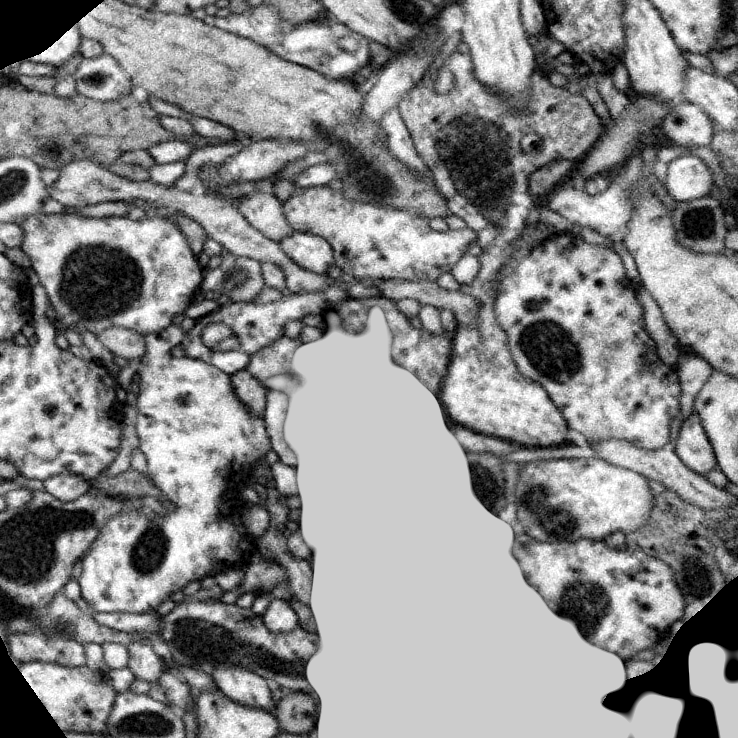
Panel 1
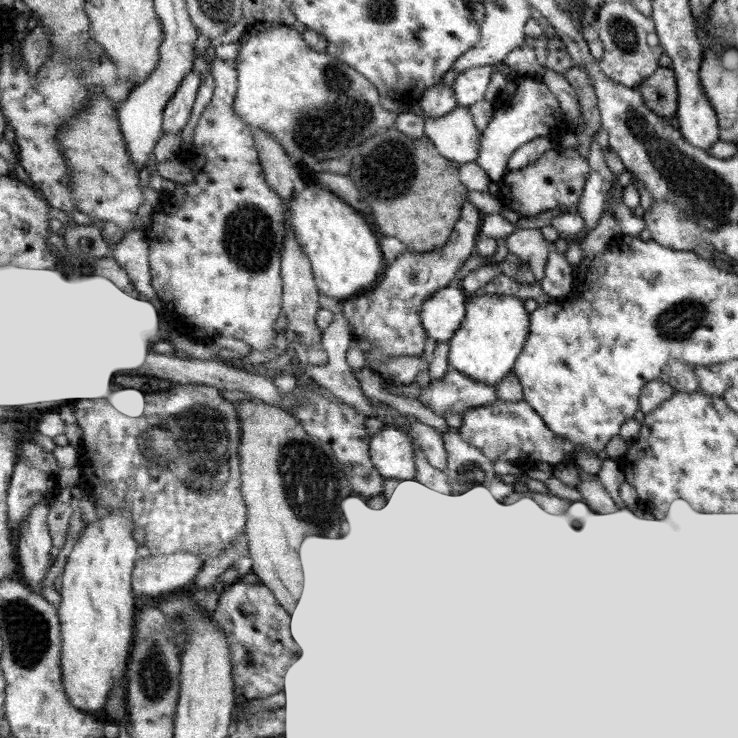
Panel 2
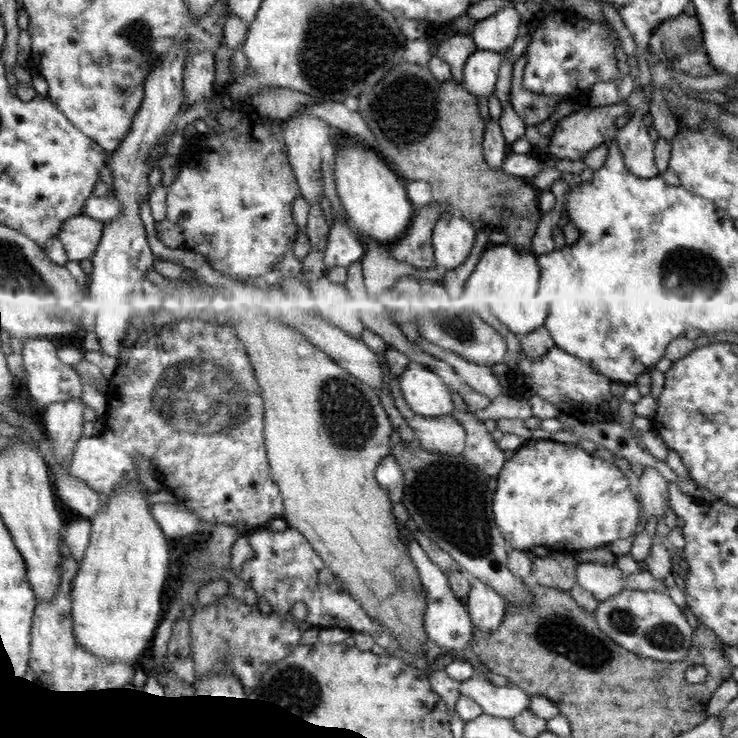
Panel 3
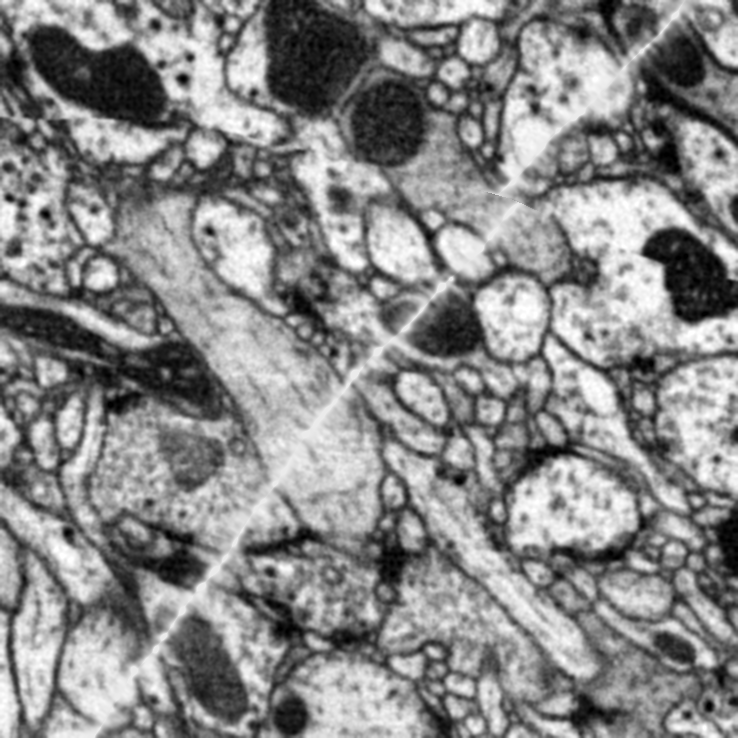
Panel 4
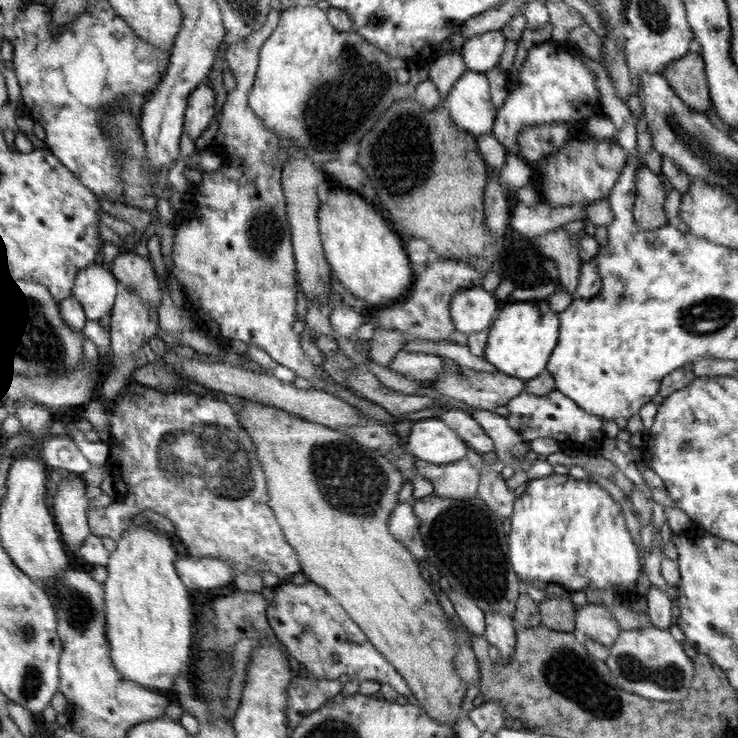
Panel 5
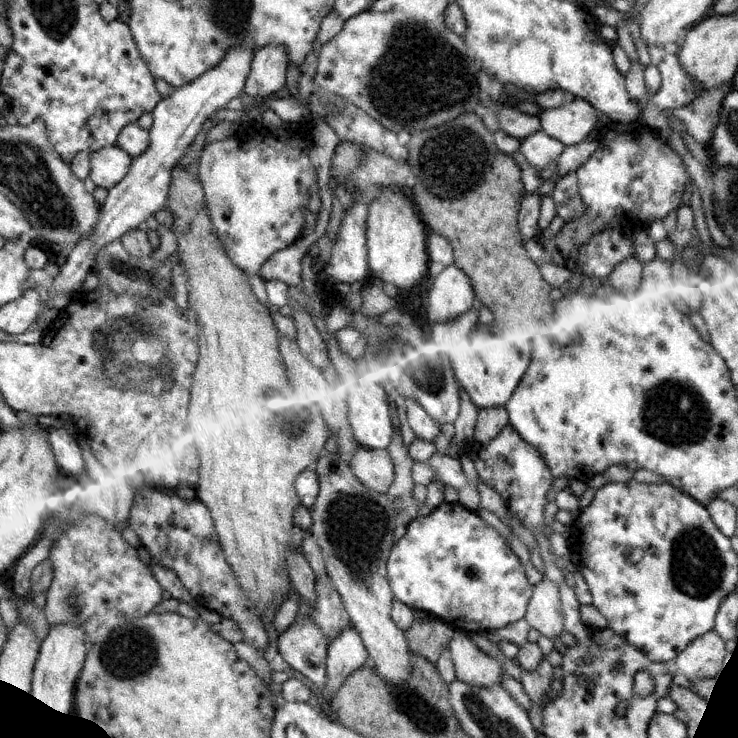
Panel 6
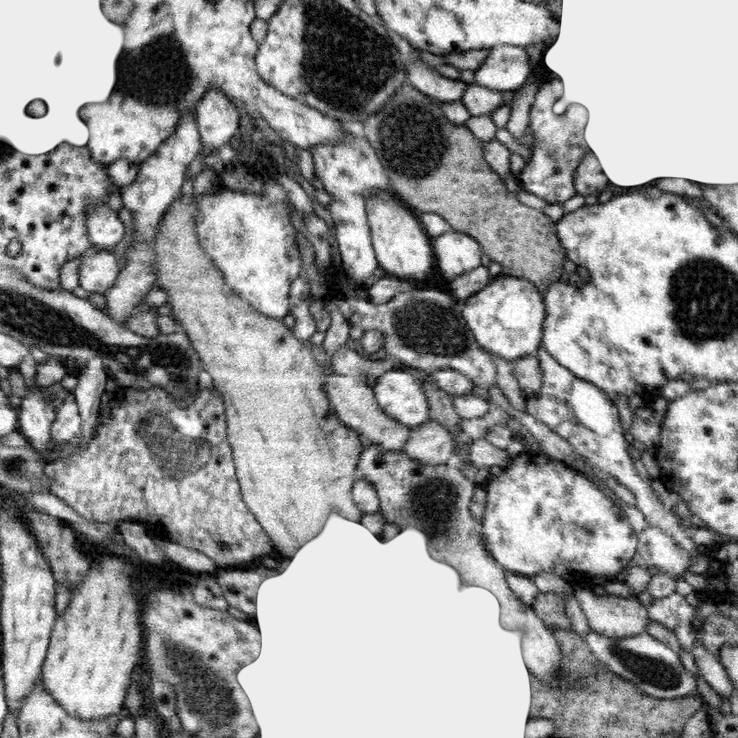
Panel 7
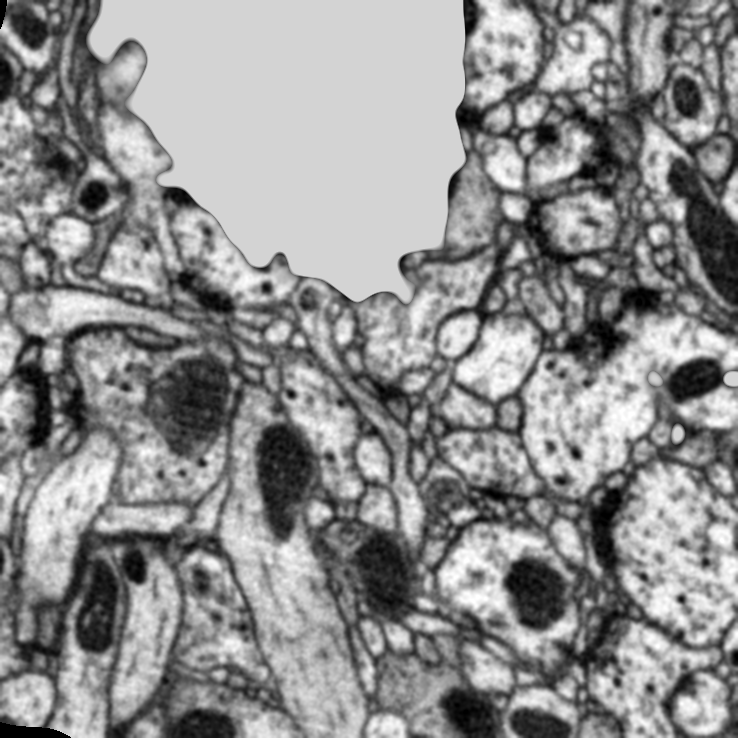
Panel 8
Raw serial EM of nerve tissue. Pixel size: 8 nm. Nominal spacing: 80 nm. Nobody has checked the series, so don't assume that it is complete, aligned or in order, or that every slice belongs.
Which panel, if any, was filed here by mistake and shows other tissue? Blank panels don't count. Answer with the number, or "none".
none

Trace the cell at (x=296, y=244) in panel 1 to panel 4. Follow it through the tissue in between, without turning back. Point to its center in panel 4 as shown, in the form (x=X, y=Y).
(x=420, y=393)

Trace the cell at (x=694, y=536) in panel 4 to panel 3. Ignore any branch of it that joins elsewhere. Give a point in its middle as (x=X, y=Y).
(x=652, y=488)

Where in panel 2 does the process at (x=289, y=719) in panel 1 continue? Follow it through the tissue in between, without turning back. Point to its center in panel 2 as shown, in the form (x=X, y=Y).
(x=659, y=91)

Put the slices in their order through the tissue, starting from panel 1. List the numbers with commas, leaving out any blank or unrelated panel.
1, 8, 2, 5, 3, 6, 7, 4

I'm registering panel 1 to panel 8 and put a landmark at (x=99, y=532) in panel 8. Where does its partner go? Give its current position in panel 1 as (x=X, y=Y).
(x=445, y=1)

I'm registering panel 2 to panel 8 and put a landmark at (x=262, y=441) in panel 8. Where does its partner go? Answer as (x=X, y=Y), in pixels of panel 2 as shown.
(x=279, y=462)

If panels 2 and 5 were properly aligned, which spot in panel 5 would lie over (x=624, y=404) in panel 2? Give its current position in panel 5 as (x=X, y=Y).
(x=649, y=388)

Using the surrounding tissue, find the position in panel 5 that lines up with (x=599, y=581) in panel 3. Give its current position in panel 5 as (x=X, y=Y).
(x=606, y=623)

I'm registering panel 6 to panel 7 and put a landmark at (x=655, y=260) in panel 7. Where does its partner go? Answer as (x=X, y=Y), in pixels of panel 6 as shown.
(x=639, y=357)

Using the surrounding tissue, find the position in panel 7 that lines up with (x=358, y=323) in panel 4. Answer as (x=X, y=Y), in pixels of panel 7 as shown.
(x=360, y=320)

